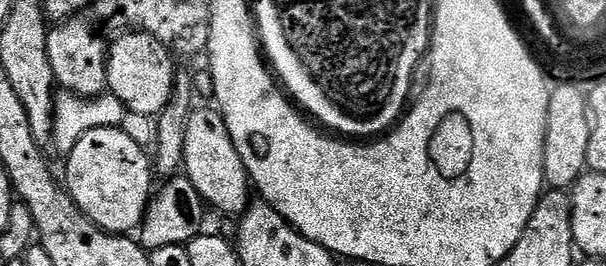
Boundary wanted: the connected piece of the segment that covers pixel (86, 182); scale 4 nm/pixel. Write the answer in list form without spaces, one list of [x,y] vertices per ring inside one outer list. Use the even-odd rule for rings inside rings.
[[[122,127],[89,130],[89,134],[73,146],[65,164],[67,193],[75,205],[104,232],[131,234],[142,225],[153,195],[153,164],[144,148],[137,146],[137,142],[133,142]]]

